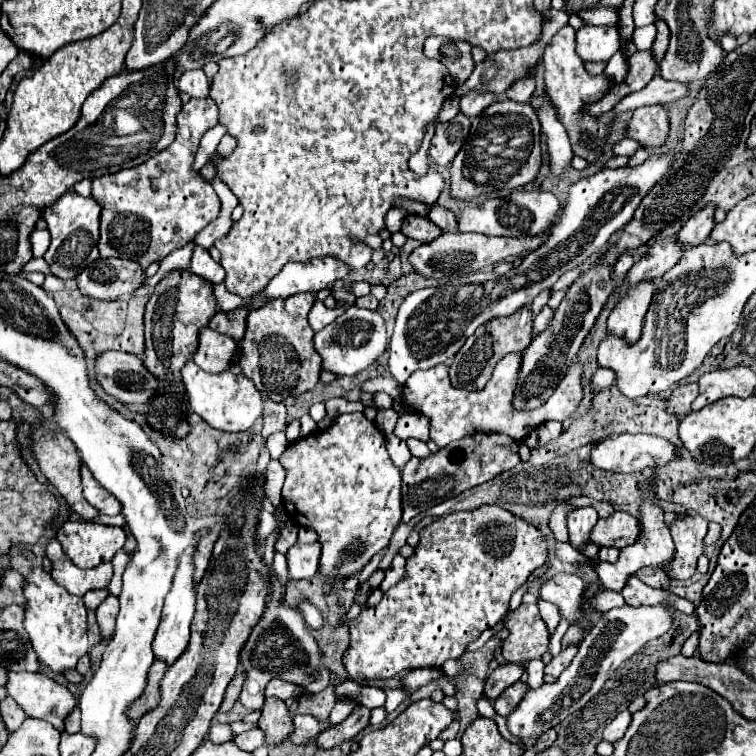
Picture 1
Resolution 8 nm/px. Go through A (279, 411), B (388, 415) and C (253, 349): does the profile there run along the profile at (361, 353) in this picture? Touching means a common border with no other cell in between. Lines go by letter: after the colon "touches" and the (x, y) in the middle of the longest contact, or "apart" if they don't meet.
A: apart
B: apart
C: touches (317, 352)

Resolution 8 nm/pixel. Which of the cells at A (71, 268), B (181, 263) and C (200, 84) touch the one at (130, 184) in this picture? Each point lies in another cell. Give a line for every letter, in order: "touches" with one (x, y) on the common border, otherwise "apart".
A: touches (99, 223)
B: touches (175, 250)
C: touches (200, 98)

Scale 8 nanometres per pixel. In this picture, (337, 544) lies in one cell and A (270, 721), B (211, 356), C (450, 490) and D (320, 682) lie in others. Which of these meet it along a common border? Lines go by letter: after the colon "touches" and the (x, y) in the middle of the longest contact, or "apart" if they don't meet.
A: apart
B: apart
C: touches (401, 495)
D: touches (286, 513)

